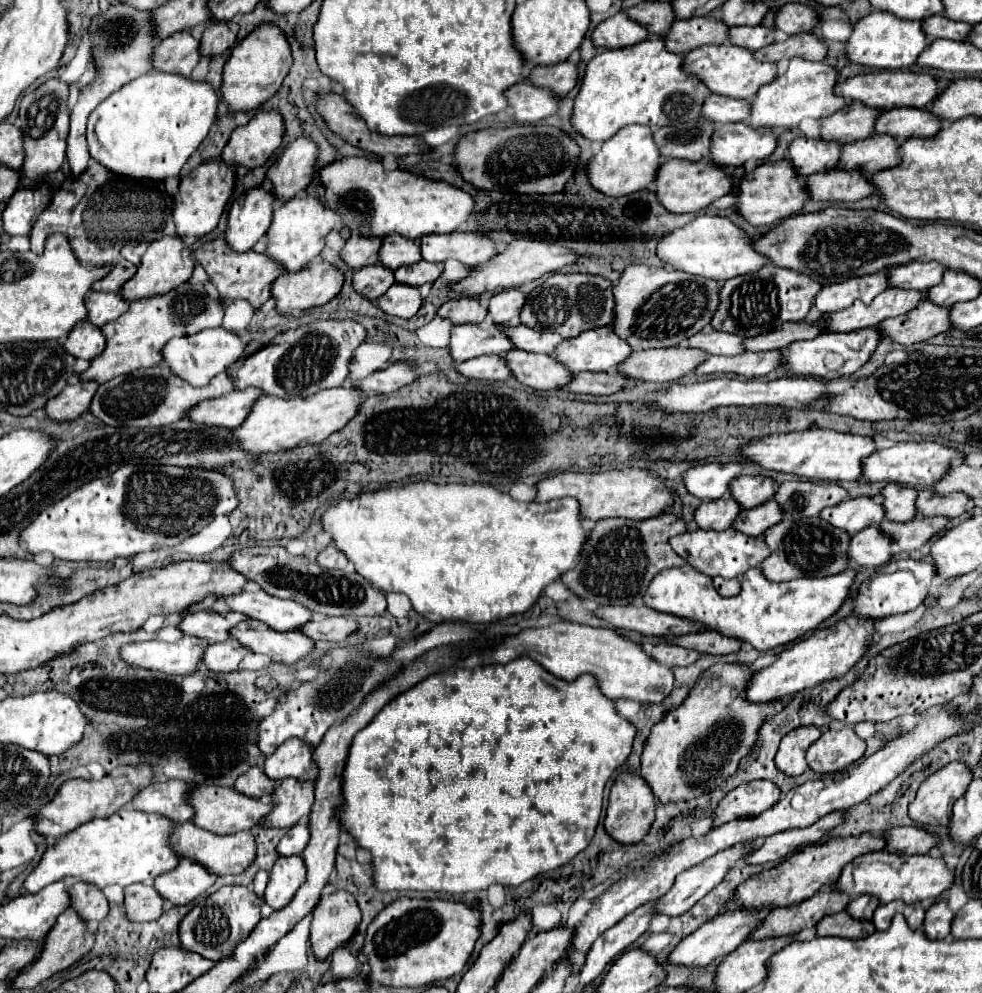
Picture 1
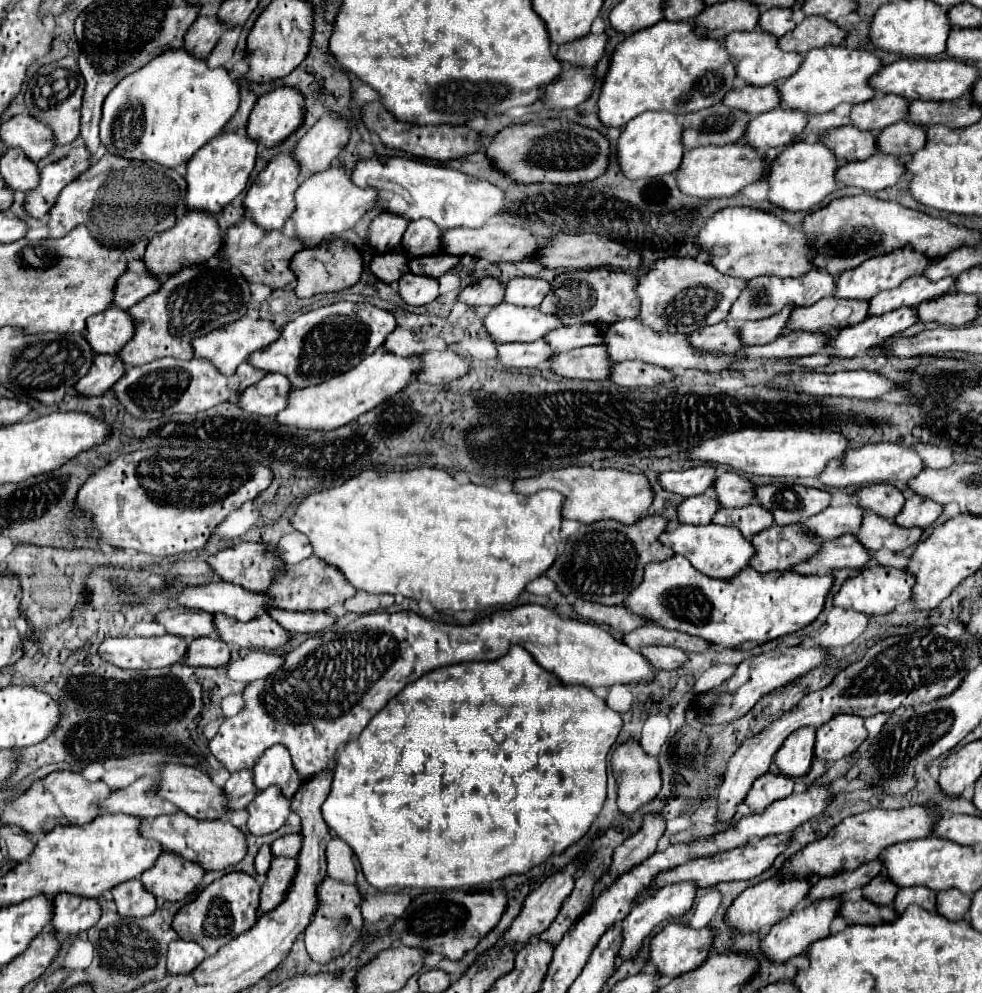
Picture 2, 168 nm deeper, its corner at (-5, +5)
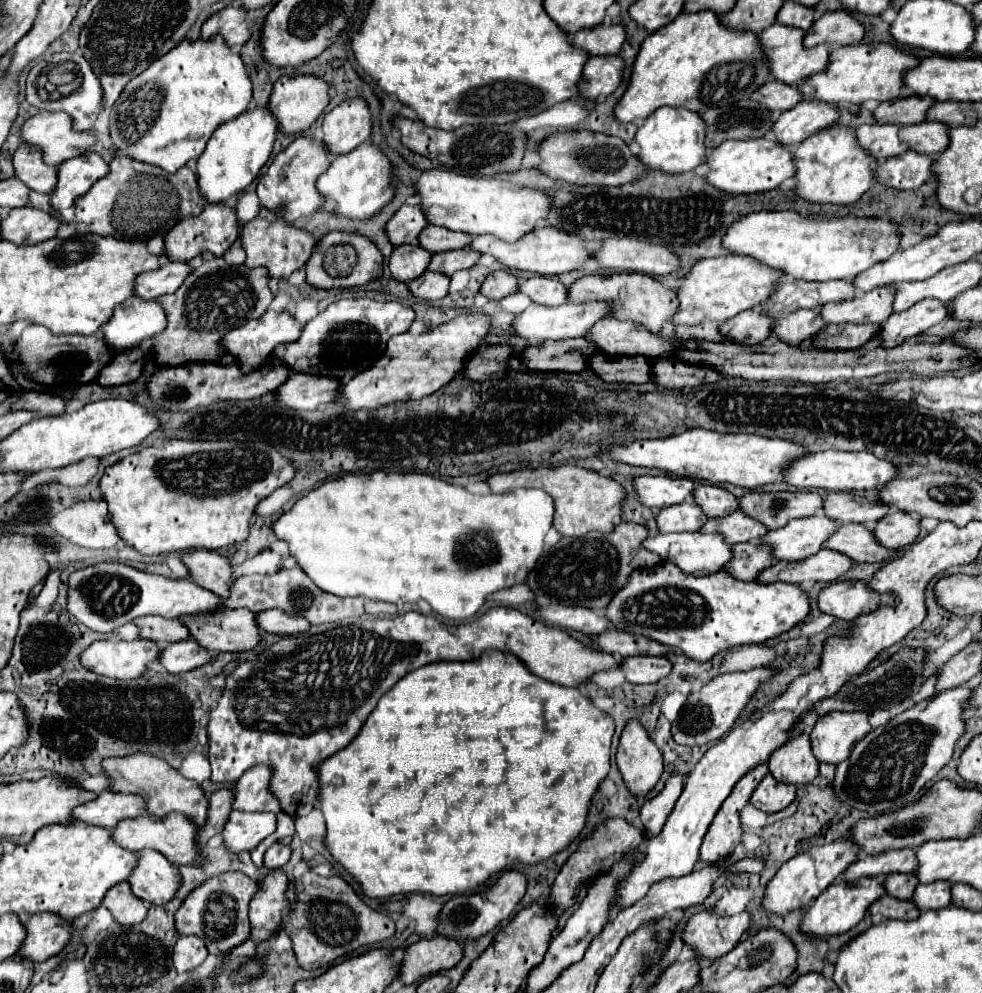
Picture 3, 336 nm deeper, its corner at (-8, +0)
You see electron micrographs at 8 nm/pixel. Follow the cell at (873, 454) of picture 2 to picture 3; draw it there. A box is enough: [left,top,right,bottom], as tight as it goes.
[783,451,897,491]

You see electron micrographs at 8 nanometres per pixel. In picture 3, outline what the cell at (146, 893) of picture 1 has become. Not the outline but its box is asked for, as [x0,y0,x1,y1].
[103,881,147,925]

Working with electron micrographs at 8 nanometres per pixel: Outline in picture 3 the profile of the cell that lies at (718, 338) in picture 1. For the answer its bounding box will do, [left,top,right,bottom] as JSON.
[775,309,827,345]

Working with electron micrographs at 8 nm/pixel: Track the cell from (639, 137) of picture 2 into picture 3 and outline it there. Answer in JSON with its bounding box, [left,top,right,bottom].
[635,107,705,173]

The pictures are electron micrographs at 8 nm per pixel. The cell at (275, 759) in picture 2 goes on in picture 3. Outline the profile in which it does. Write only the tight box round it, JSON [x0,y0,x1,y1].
[233,765,279,813]

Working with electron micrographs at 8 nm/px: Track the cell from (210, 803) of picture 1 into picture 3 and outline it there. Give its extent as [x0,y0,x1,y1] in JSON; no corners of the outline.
[103,753,209,825]

